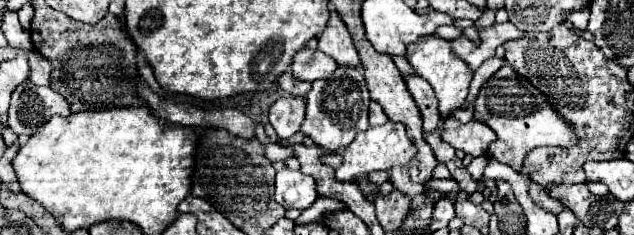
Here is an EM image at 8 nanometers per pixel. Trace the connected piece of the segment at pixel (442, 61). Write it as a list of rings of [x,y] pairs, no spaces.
[[[424,35],[420,41],[408,45],[406,59],[414,67],[414,71],[432,85],[432,89],[434,89],[438,101],[440,101],[440,113],[444,117],[448,117],[450,111],[464,105],[474,71],[470,71],[470,67],[464,61],[460,61],[458,55],[452,53],[450,41],[446,41],[442,37],[436,37],[436,35]]]

